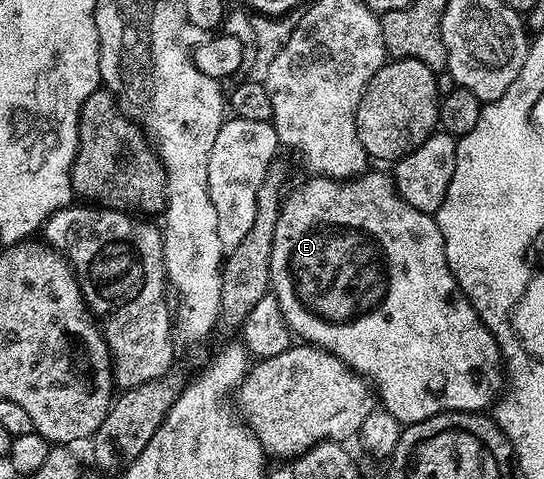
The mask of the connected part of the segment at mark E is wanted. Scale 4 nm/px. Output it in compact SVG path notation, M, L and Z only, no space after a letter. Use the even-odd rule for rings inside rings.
M364 172L350 179L335 180L329 177L312 176L311 181L303 185L303 193L286 194L276 220L273 232L272 254L269 255L268 279L270 296L275 298L277 307L285 319L287 328L300 342L326 349L337 359L341 359L354 373L369 378L382 408L387 409L406 426L424 421L438 413L481 413L494 406L505 385L503 356L499 351L495 337L487 330L487 324L472 307L470 299L463 293L447 265L447 256L443 246L443 236L437 227L434 216L409 207L403 196L395 189L395 182L383 173Z

